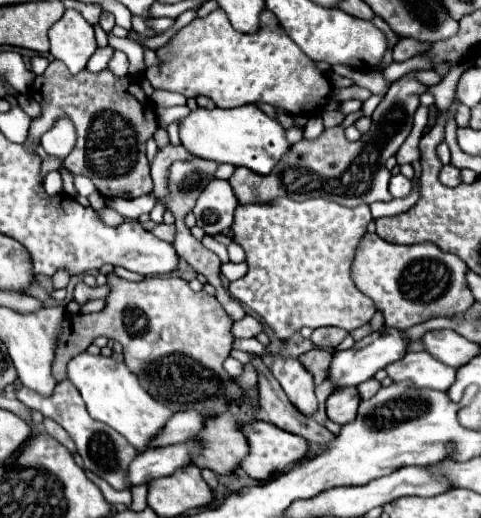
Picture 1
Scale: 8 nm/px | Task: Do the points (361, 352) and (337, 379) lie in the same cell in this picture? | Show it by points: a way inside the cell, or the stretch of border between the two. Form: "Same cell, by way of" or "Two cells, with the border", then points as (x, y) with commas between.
Same cell, by way of (346, 365), (336, 370)

